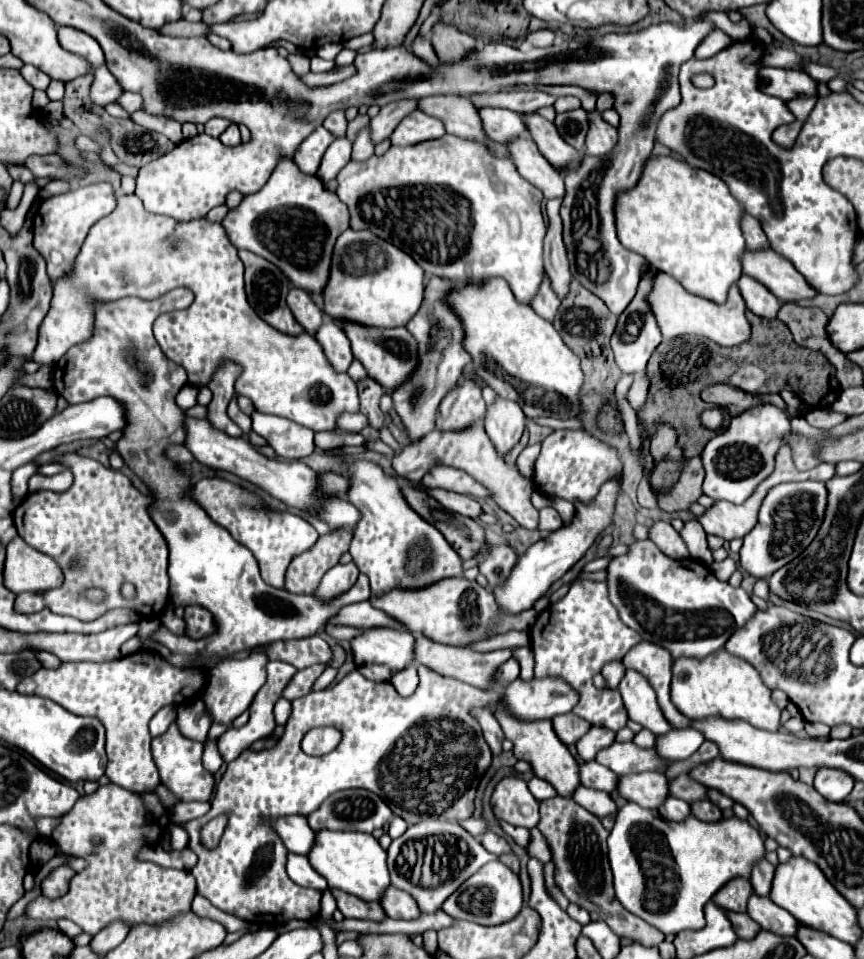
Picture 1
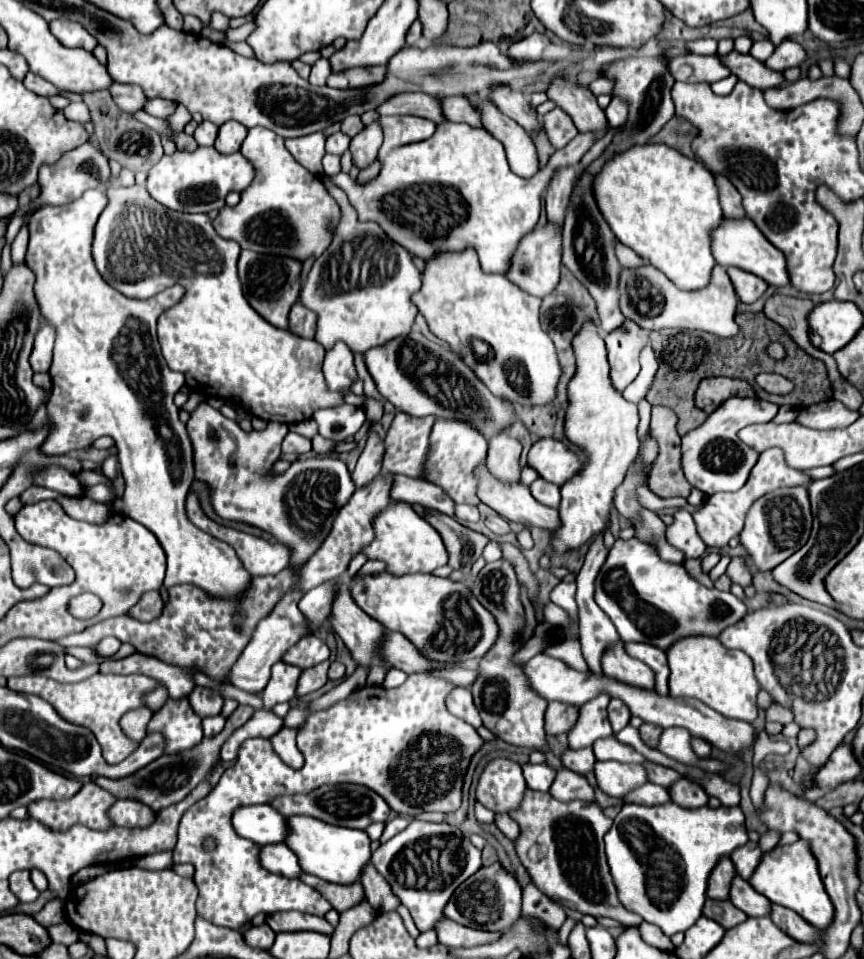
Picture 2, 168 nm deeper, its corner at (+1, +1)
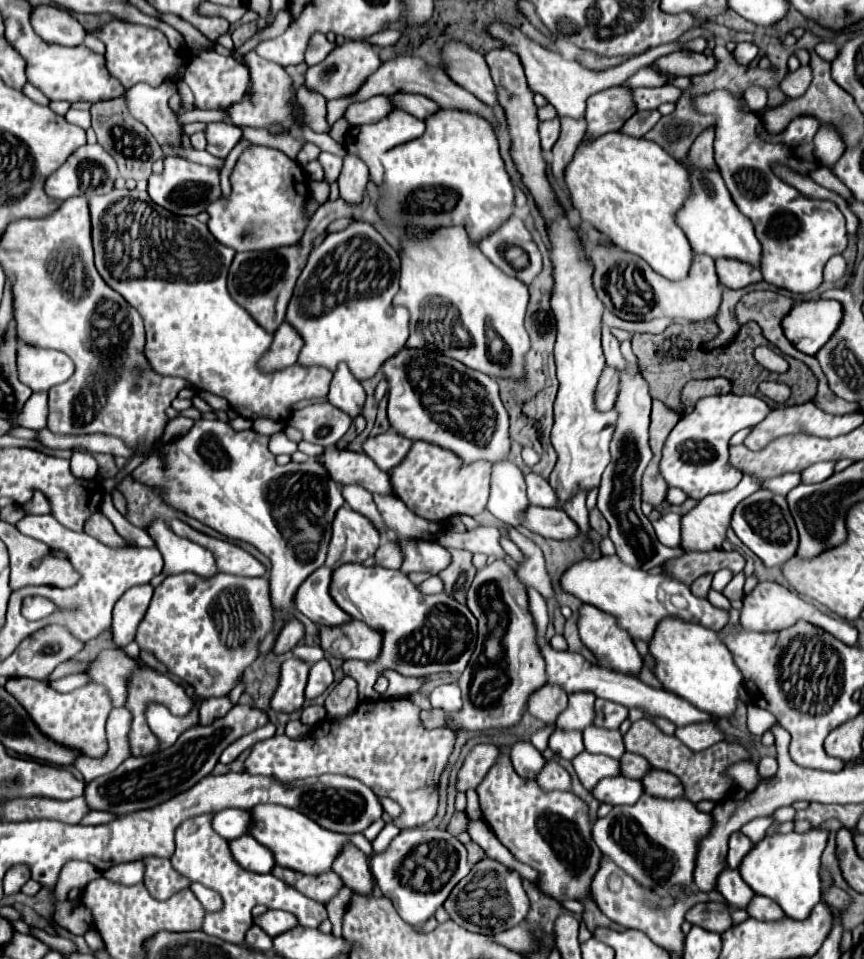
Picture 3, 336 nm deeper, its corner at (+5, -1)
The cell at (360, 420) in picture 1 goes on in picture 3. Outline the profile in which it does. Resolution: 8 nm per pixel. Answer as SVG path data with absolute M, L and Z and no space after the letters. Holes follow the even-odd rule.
M314 403L304 409L294 411L286 425L298 429L308 443L316 443L322 447L334 447L336 441L348 431L352 425L350 417L336 409L334 405L326 403Z

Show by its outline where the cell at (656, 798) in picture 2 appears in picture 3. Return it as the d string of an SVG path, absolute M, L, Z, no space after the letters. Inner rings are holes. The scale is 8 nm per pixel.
M608 777L606 781L598 781L598 785L592 789L592 795L600 803L610 805L634 805L642 793L642 783L628 777Z

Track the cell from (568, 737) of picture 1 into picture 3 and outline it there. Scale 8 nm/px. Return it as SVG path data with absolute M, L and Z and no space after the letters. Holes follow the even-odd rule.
M544 685L544 689L538 689L538 693L530 697L528 711L542 723L550 723L558 719L558 715L566 709L566 705L568 695L564 689L558 689L558 685Z

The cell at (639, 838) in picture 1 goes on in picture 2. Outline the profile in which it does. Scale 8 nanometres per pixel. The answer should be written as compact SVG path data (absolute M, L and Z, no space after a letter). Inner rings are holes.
M626 803L604 843L620 903L672 937L700 919L710 871L722 857L744 847L748 833L740 807L682 809L676 803L654 807Z

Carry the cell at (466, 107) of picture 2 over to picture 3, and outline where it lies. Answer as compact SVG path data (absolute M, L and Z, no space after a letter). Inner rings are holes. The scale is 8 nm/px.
M394 93L394 95L388 95L390 101L394 101L394 109L402 109L418 119L424 119L432 113L436 113L440 107L430 101L428 97L424 95L410 95L410 93Z

